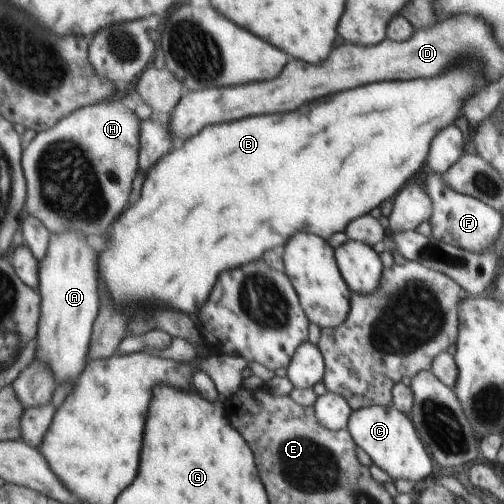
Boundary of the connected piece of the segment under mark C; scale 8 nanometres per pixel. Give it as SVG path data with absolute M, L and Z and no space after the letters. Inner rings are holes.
M392 404L369 405L351 411L348 429L355 444L369 456L373 465L385 471L393 481L402 478L415 483L429 476L433 466L411 423Z

